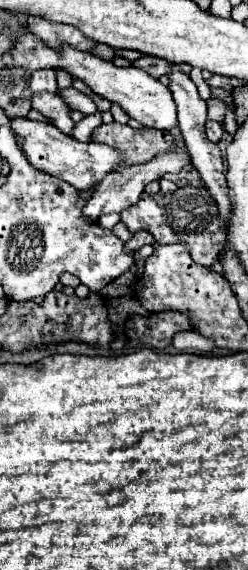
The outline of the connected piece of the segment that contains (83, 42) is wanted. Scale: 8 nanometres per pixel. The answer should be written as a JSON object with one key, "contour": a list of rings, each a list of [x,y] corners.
{"contour":[[[28,16],[26,26],[34,36],[38,36],[46,46],[50,46],[54,50],[68,44],[82,52],[92,52],[98,46],[98,42],[82,36],[82,32],[78,32],[78,28],[68,26],[68,24],[58,24],[58,22],[50,22],[46,18]]]}

